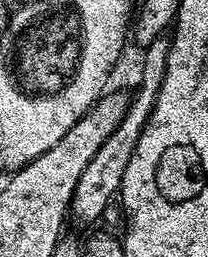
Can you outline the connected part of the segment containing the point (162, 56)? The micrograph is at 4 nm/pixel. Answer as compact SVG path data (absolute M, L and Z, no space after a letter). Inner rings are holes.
M166 36L153 39L153 43L142 50L143 66L139 69L139 90L130 94L125 119L117 127L117 131L113 131L113 135L109 135L109 139L101 143L101 151L97 151L97 155L89 159L89 167L85 167L81 179L77 179L77 189L73 191L69 213L81 224L87 225L90 221L97 220L110 207L111 200L116 200L125 179L125 167L129 167L129 159L133 159L133 147L137 147L137 139L141 139L141 131L145 131L145 123L157 103L170 50L171 43Z

